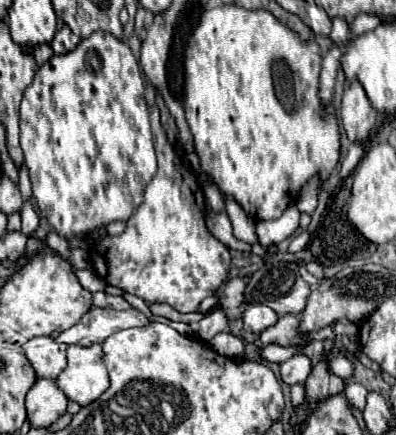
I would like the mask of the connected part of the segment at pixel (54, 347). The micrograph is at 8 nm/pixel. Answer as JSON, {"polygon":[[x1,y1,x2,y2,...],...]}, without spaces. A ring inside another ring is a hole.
{"polygon":[[34,337,22,349,40,379,56,381,66,367,66,345,56,343,52,337]]}

